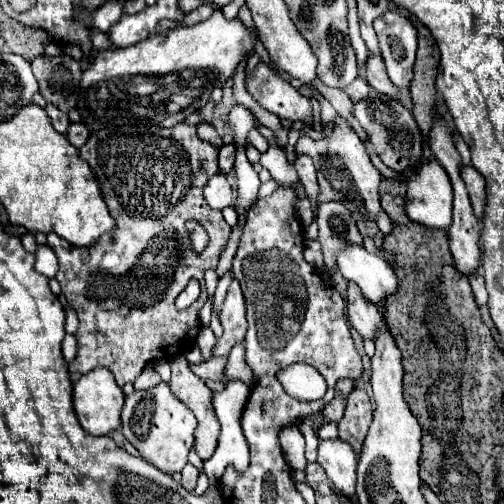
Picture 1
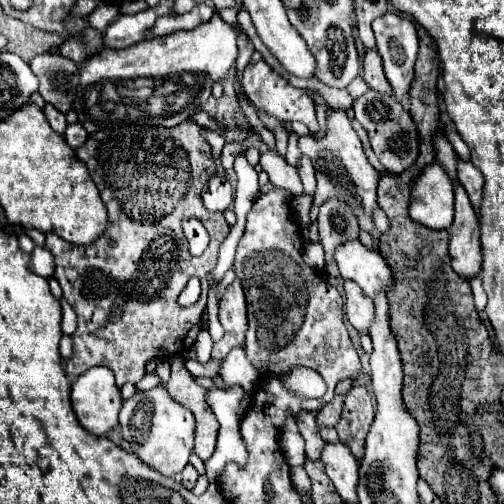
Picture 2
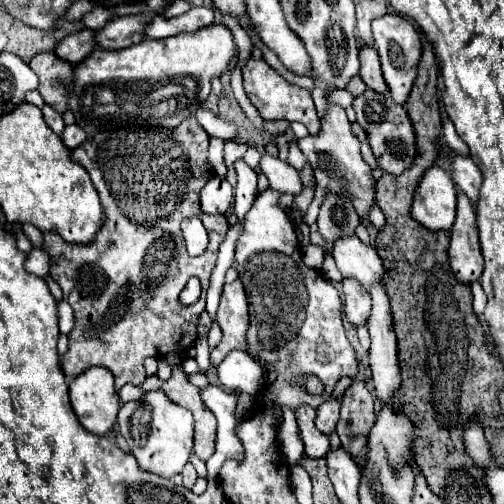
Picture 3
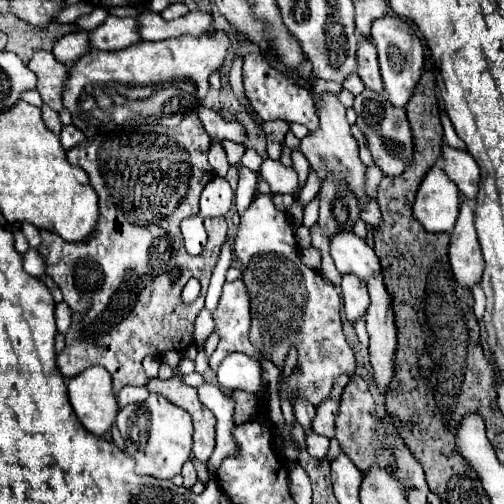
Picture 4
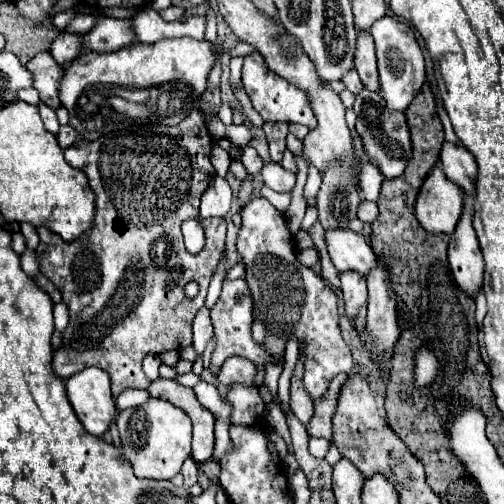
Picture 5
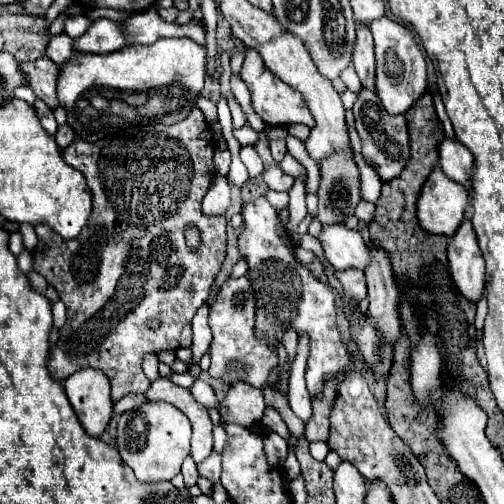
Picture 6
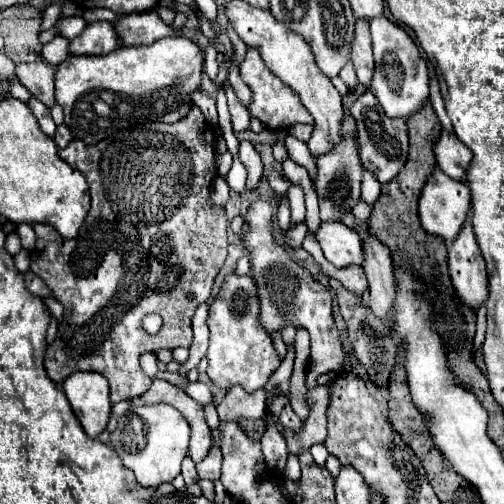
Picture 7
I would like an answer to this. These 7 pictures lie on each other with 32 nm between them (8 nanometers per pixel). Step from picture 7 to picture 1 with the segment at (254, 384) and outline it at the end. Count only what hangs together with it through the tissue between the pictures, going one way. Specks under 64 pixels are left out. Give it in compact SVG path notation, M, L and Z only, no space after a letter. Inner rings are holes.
M236 278L228 288L228 296L220 312L220 324L224 328L224 336L218 340L214 348L214 356L226 356L230 348L242 342L246 336L246 304Z

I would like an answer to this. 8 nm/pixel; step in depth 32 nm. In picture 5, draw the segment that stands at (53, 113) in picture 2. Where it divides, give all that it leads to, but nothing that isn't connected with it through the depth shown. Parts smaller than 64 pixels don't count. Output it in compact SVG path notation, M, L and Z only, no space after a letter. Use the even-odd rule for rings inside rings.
M40 104L40 116L42 116L42 122L44 122L44 128L52 134L56 134L60 130L60 124L58 124L58 118L56 118L56 112L52 108L48 108L46 104Z

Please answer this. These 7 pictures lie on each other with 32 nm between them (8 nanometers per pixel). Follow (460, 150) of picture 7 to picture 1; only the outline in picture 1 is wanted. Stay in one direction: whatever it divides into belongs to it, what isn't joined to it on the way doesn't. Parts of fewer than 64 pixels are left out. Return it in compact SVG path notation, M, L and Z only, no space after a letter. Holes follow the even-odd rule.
M462 166L462 178L466 182L474 214L482 222L482 218L484 218L484 204L486 204L486 182L484 182L482 174L476 172L472 166Z

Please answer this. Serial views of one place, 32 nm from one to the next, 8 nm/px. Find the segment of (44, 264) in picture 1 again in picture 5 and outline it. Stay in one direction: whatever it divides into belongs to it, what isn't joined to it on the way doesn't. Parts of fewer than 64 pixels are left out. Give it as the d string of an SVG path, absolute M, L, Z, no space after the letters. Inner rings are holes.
M26 250L26 252L20 256L20 264L22 264L22 270L24 270L28 276L40 274L40 264L38 264L38 260L36 260L36 252L34 252L34 250Z

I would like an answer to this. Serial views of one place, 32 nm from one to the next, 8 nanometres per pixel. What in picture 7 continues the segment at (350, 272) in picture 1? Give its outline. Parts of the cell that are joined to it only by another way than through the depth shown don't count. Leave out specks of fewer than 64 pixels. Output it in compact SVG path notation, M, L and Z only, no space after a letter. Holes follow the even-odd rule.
M330 220L322 222L320 230L316 234L316 240L320 242L324 256L336 266L336 268L346 268L346 266L362 266L364 264L364 248L362 248L362 238L356 230L344 226L342 222Z

